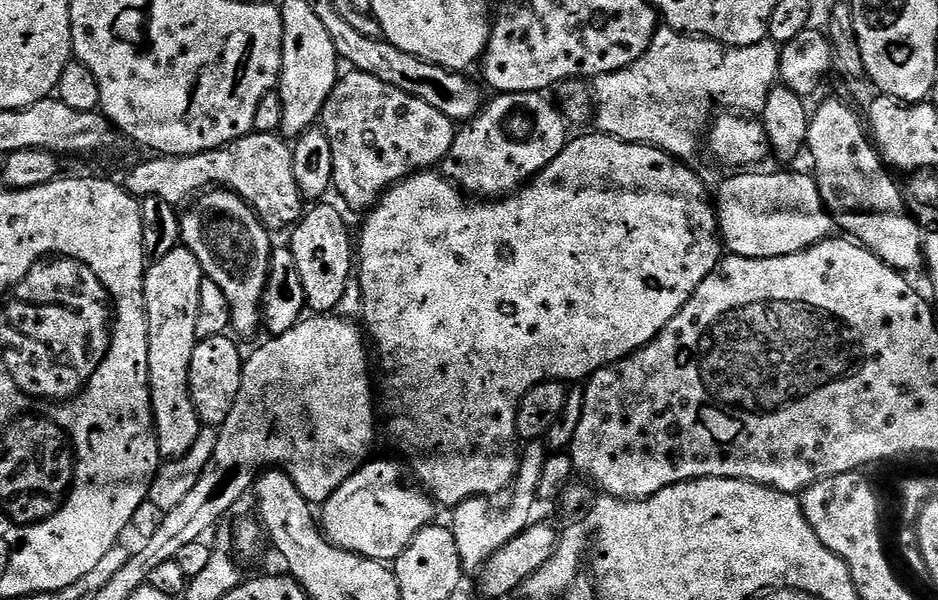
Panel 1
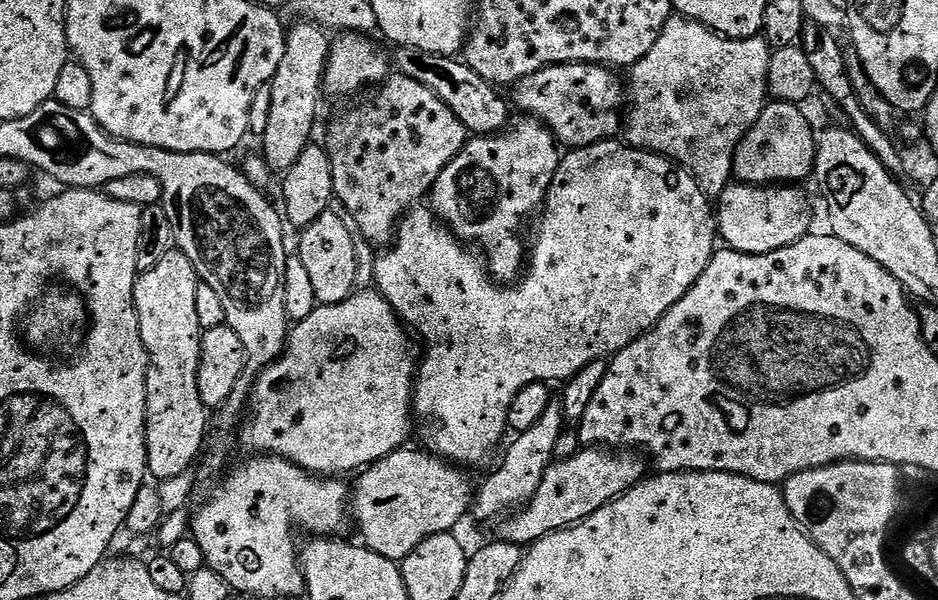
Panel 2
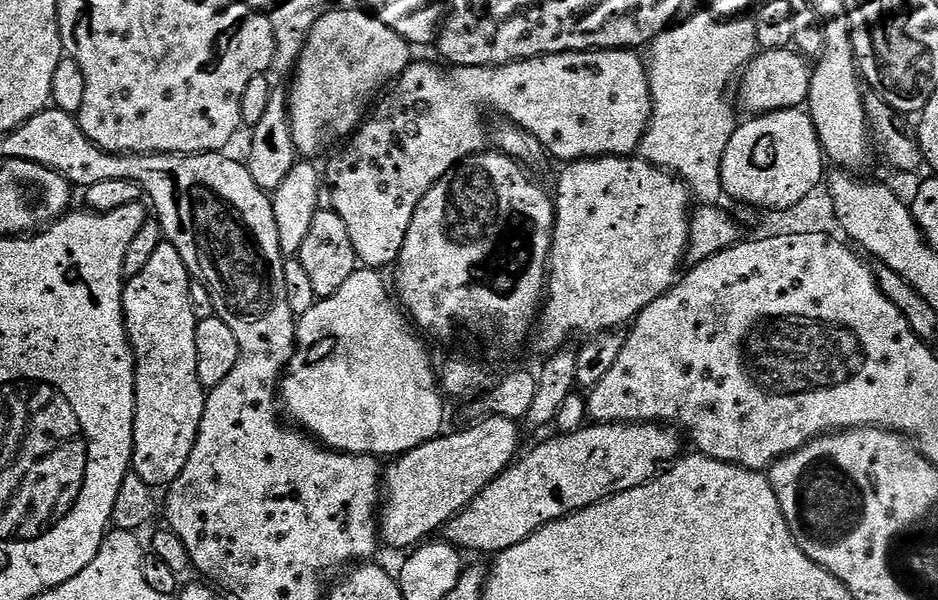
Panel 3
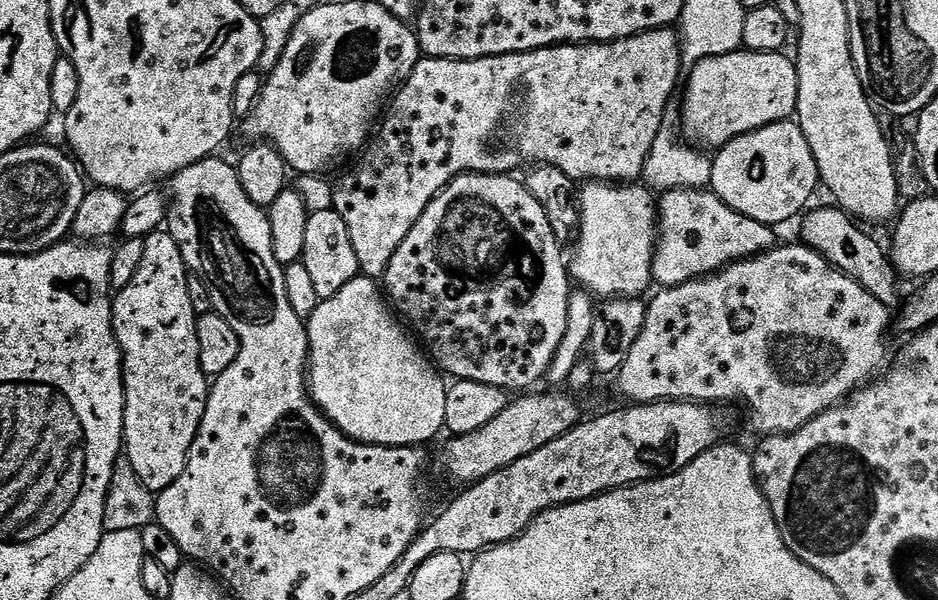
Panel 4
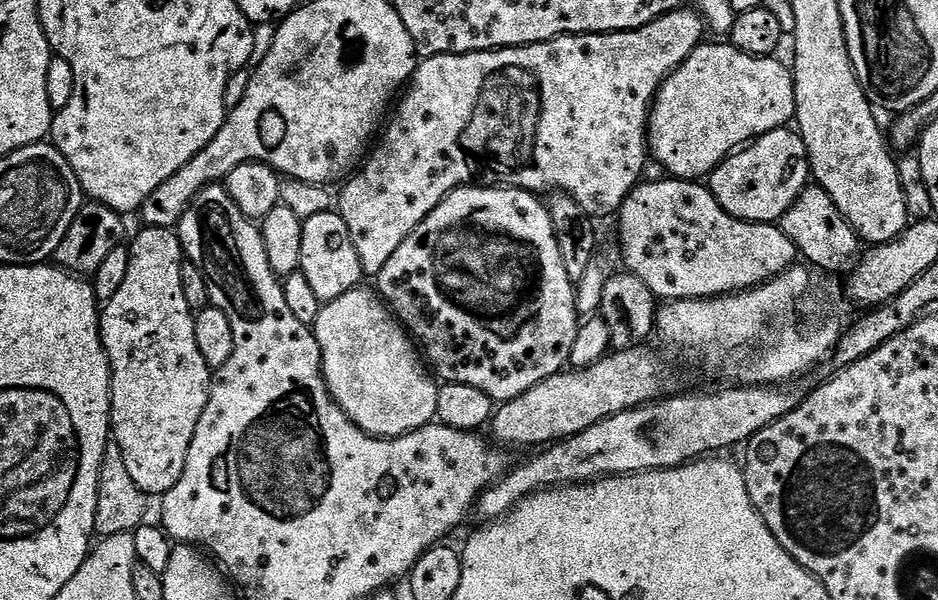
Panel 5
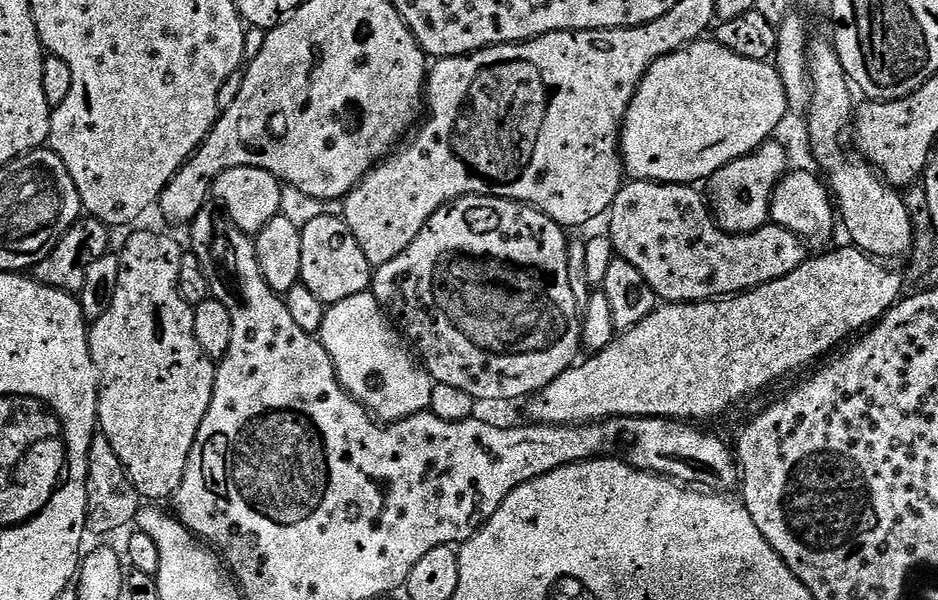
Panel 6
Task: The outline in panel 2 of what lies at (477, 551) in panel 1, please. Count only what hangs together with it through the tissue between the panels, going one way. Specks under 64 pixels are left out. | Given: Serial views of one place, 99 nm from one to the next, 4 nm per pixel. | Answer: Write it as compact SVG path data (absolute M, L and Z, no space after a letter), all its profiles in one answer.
M553 398L542 413L542 418L530 426L530 430L515 433L511 438L512 445L505 447L504 461L484 480L484 485L474 492L474 503L470 509L471 515L480 520L492 520L503 517L513 510L519 509L531 497L540 485L540 479L545 469L554 460L554 445L566 430L564 407L559 399Z

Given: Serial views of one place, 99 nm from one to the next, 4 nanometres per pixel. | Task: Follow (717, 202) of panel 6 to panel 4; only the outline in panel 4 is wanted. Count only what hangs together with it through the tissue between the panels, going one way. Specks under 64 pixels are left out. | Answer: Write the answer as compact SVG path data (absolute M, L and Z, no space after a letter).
M792 120L734 138L717 151L712 160L711 191L722 198L730 210L754 218L761 226L776 226L772 224L784 224L796 215L799 217L813 203L812 195L820 187L810 142L806 142L806 134L802 134L799 123Z

